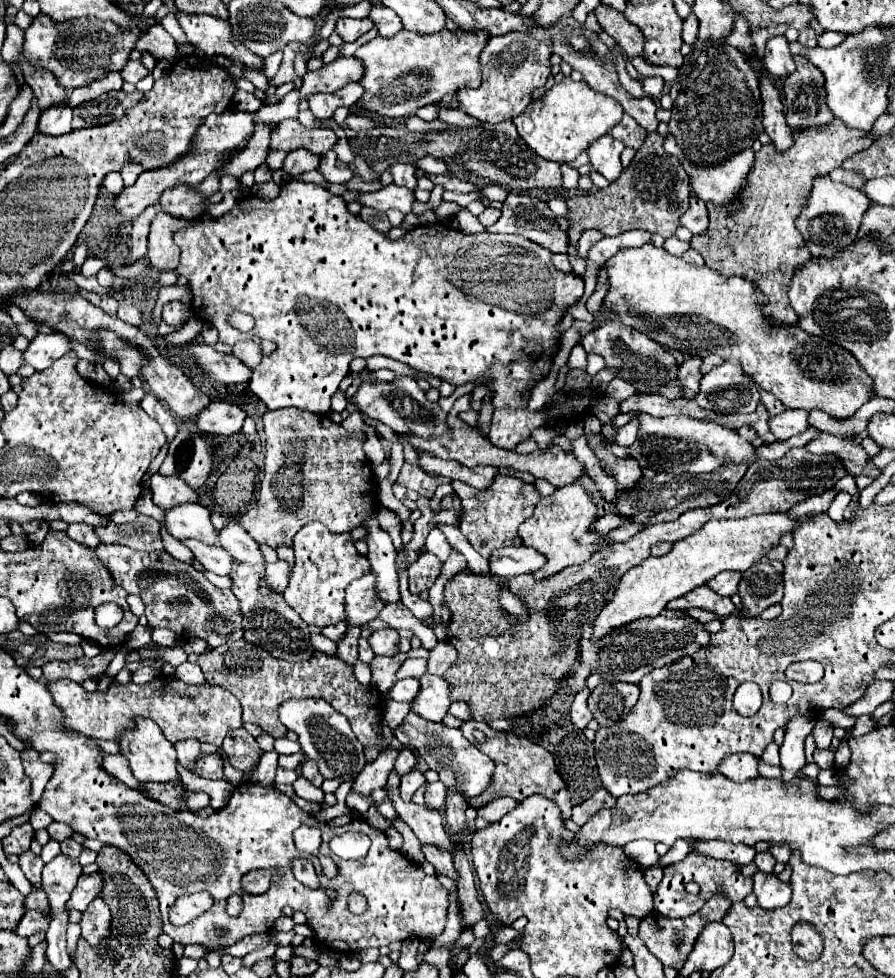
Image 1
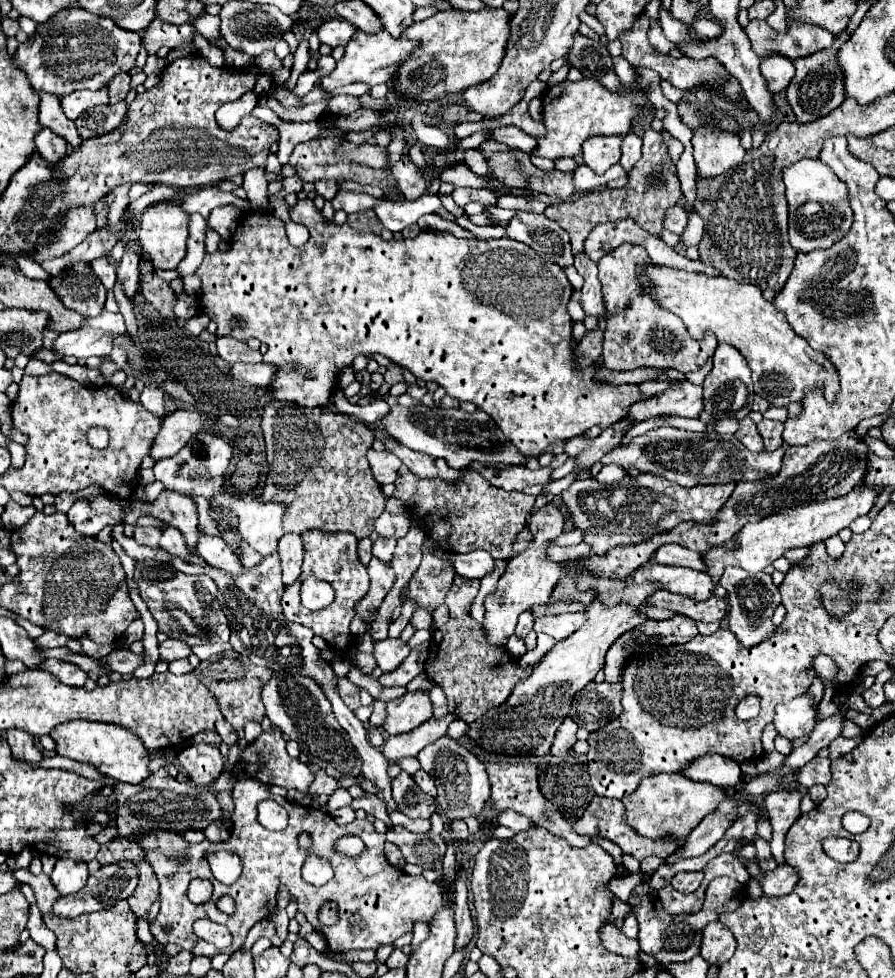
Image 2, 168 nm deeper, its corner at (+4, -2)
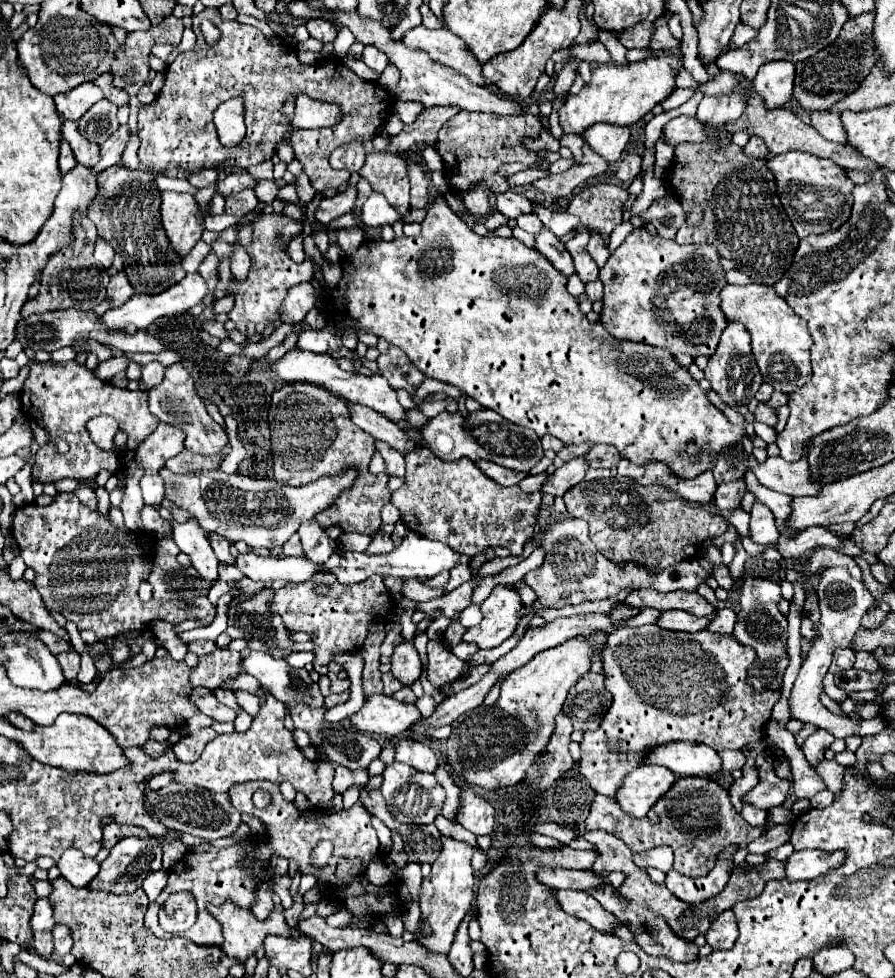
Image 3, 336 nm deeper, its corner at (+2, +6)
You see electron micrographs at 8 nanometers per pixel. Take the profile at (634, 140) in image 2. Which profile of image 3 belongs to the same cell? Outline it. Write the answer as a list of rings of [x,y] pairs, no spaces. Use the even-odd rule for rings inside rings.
[[[629,152],[629,154],[621,160],[621,164],[619,164],[619,168],[617,168],[617,178],[619,178],[625,186],[629,186],[631,180],[633,180],[635,176],[639,176],[639,172],[641,172],[641,156],[635,154],[635,152]]]

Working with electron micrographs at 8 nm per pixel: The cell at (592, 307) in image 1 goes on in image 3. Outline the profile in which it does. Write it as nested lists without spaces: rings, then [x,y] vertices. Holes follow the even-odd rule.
[[[633,230],[625,242],[611,252],[599,270],[603,282],[603,310],[599,322],[615,340],[643,342],[667,352],[711,356],[727,322],[719,308],[719,290],[727,284],[725,270],[713,246],[679,246],[661,236],[651,238],[647,230]]]

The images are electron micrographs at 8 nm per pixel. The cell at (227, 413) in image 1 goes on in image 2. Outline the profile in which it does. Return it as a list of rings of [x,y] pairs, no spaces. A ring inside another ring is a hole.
[[[189,410],[173,412],[173,414],[163,418],[161,430],[151,444],[149,456],[153,460],[175,456],[189,442],[189,438],[193,434],[207,430],[209,426],[211,426],[211,418],[199,414],[197,410],[193,410],[193,412],[189,412]]]

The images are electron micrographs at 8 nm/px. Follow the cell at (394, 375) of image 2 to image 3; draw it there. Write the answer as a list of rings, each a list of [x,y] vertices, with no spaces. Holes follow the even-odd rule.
[[[391,346],[387,354],[381,354],[377,358],[379,364],[379,372],[387,378],[387,382],[391,384],[391,388],[403,388],[409,394],[415,392],[415,388],[423,382],[423,374],[411,364],[411,360],[407,358],[405,352],[401,352],[399,348]]]

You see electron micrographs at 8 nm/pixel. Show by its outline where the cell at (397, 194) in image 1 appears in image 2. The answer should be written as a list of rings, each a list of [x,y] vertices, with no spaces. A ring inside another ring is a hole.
[[[339,190],[337,196],[331,200],[335,210],[345,210],[347,214],[355,214],[355,212],[365,212],[369,208],[373,208],[375,198],[363,192],[349,192],[349,190]]]

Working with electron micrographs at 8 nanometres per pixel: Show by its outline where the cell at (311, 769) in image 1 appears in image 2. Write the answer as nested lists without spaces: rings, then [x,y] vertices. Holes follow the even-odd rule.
[[[319,770],[315,774],[315,784],[311,784],[311,788],[309,788],[309,794],[313,794],[313,796],[319,796],[319,794],[331,796],[337,788],[339,788],[339,780],[331,778],[327,772]]]

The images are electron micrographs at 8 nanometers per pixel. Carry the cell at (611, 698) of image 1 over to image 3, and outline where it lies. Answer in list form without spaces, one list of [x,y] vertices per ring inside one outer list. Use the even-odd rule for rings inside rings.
[[[589,672],[569,690],[563,714],[571,718],[575,730],[597,730],[609,710],[613,696],[603,686],[603,678],[603,674]]]

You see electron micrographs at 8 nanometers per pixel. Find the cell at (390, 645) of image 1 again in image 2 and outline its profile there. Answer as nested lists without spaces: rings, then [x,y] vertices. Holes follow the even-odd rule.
[[[385,638],[385,640],[377,642],[375,650],[373,650],[375,660],[377,660],[377,664],[379,664],[379,668],[383,672],[397,670],[401,666],[401,662],[409,656],[409,652],[411,652],[409,644],[405,644],[399,638],[395,638],[395,640],[393,638]]]

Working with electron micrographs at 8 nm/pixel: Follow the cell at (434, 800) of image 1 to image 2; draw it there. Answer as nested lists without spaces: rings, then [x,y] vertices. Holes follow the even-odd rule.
[[[421,768],[421,770],[417,770],[415,774],[413,774],[413,780],[417,782],[417,786],[425,792],[425,794],[429,794],[429,796],[437,796],[437,788],[435,788],[435,780]]]

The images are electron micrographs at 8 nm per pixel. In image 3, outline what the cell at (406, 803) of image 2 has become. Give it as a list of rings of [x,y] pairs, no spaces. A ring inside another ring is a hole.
[[[393,762],[383,770],[381,792],[391,808],[391,814],[397,816],[399,822],[413,822],[413,824],[431,824],[435,816],[441,814],[441,806],[445,800],[445,790],[439,786],[433,774],[419,772],[401,762]]]

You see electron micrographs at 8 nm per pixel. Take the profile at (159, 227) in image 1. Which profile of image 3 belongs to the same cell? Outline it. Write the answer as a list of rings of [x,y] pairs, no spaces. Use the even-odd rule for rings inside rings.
[[[163,192],[161,194],[161,222],[167,240],[179,258],[187,256],[203,232],[203,214],[199,212],[191,194]]]

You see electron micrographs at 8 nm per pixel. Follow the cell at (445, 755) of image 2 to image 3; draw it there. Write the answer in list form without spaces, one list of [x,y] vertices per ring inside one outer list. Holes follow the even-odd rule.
[[[459,786],[461,788],[461,798],[463,798],[463,806],[459,808],[457,814],[457,822],[463,824],[469,832],[473,834],[491,834],[493,832],[493,806],[479,796],[473,786]]]

